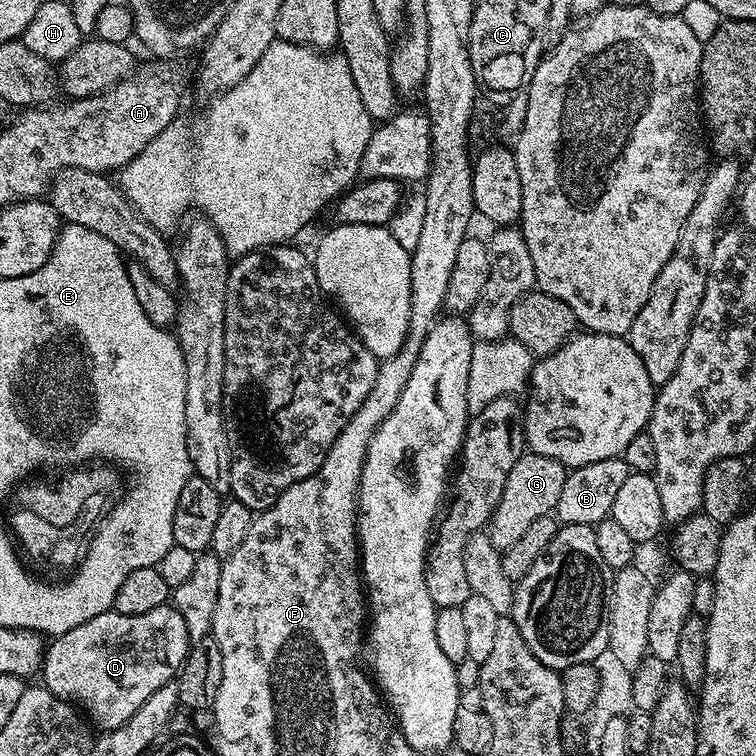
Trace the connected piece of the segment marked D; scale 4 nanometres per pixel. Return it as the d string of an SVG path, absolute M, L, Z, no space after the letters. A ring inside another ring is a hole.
M171 603L158 606L158 610L150 610L147 614L133 616L115 610L103 612L98 614L98 618L90 618L90 622L74 626L74 630L51 641L44 655L42 684L58 698L71 701L73 705L83 709L90 720L92 715L91 723L97 729L120 728L128 721L130 714L134 714L134 710L138 710L138 706L142 706L142 702L146 702L146 698L154 694L154 690L173 683L188 657L189 647L186 621Z

